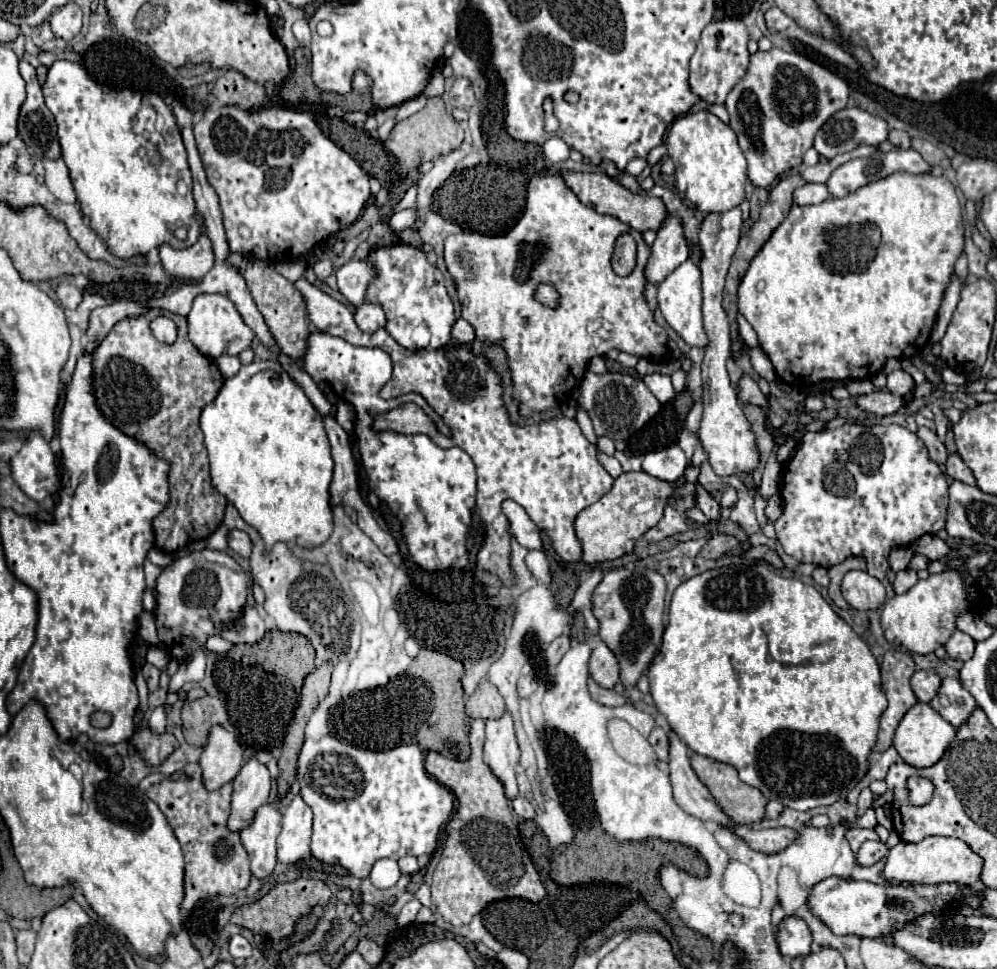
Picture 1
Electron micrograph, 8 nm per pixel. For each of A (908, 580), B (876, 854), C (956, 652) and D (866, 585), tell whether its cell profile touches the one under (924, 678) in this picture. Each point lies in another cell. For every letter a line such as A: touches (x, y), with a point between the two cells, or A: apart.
A: apart
B: apart
C: apart
D: apart

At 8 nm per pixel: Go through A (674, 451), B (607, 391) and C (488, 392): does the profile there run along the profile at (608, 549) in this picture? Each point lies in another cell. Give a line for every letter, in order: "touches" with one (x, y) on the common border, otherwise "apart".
A: touches (655, 477)
B: apart
C: touches (579, 514)

